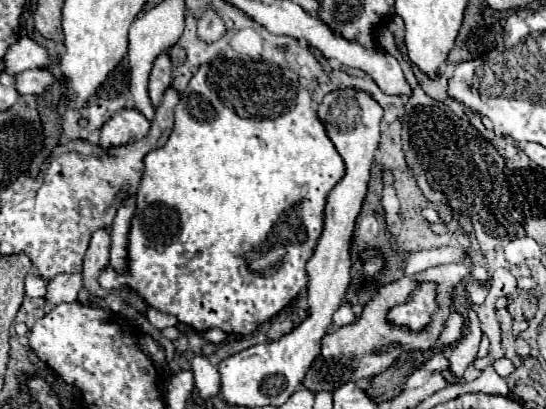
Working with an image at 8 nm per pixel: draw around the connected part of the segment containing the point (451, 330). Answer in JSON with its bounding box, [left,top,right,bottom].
[437,310,465,346]

